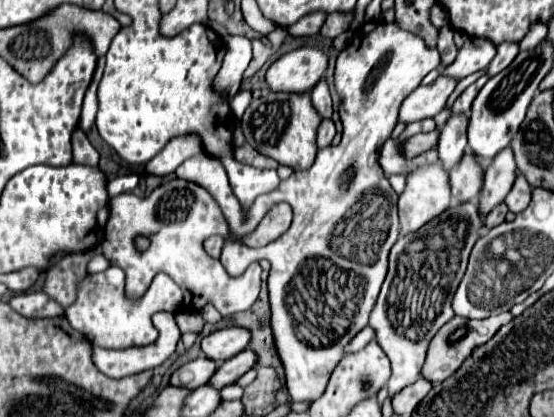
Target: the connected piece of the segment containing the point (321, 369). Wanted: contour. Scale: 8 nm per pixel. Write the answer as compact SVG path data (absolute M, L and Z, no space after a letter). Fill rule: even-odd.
M373 21L373 23L365 23L363 27L359 27L353 41L337 57L337 65L335 65L335 89L337 89L339 99L341 99L339 117L343 123L341 143L337 146L330 145L318 149L317 159L307 171L299 171L299 173L295 171L287 181L281 181L275 191L271 191L267 195L259 195L247 211L243 209L239 199L233 195L229 181L227 181L227 173L223 169L223 163L219 163L219 159L211 159L211 155L201 151L177 167L177 177L203 185L217 199L217 203L223 209L223 215L225 215L225 219L235 235L235 241L227 241L223 247L223 253L221 253L223 267L233 277L239 277L247 269L249 263L259 261L259 259L271 261L271 275L269 275L271 329L273 329L277 355L279 355L283 369L285 369L285 385L287 385L287 391L289 391L293 401L307 401L307 399L315 401L323 395L327 381L343 355L343 347L353 339L353 335L357 335L369 323L369 313L375 305L375 299L377 299L379 289L383 285L383 279L387 275L389 249L395 245L397 235L399 235L397 193L391 189L387 177L383 175L383 169L379 165L379 151L381 151L383 143L389 139L393 127L397 125L397 115L399 115L399 107L401 107L403 99L413 89L419 87L419 83L423 81L423 77L429 71L437 69L439 65L441 65L439 51L429 49L427 43L423 43L423 39L419 39L419 35L415 35L411 31L403 31L395 21L393 23ZM279 201L287 201L293 207L295 215L293 215L293 223L291 223L289 231L261 249L249 249L243 243L239 243L237 237L245 235L245 231L253 231L257 227L257 223L263 219L263 215L267 213L267 209ZM347 211L349 211L349 215L355 213L355 231L363 231L365 227L361 225L359 219L369 217L369 241L365 241L365 245L361 245L359 239L351 239L345 245L337 243L337 241L347 239L345 237L347 229L343 229L341 233L335 231L337 223L343 225L343 221L349 217ZM309 259L333 263L333 265L317 265L317 269L319 269L321 279L323 279L323 275L335 277L335 291L309 291L311 271L315 267L315 265L305 265Z

